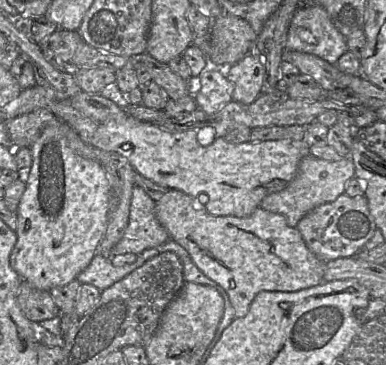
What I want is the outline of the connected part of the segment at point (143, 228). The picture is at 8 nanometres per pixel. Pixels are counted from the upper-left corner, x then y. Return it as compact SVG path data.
M135 185L128 226L123 237L112 249L111 255L140 254L146 249L157 247L171 239L156 218L155 203L143 189Z

